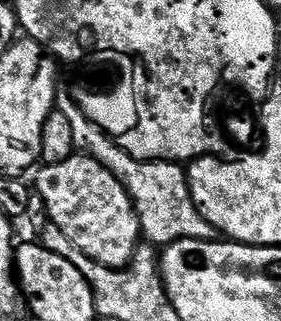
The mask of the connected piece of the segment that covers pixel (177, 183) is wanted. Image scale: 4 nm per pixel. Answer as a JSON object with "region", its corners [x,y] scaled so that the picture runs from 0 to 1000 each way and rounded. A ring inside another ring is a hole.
{"region":[[[214,287],[206,293],[203,349],[231,358],[231,371],[246,371],[246,386],[260,393],[260,445],[270,467],[285,480],[310,477],[295,483],[335,502],[342,517],[377,526],[406,561],[434,570],[438,589],[466,620],[473,676],[495,695],[502,738],[512,754],[555,769],[591,769],[619,751],[641,751],[644,745],[701,745],[705,751],[769,748],[772,729],[765,710],[701,657],[680,620],[680,589],[665,579],[665,542],[648,511],[605,502],[491,502],[473,483],[431,470],[431,458],[416,458],[409,430],[388,427],[370,402],[345,396],[345,383],[317,374],[295,355],[295,340],[285,333],[278,312],[263,299],[249,302],[238,290]]]}

